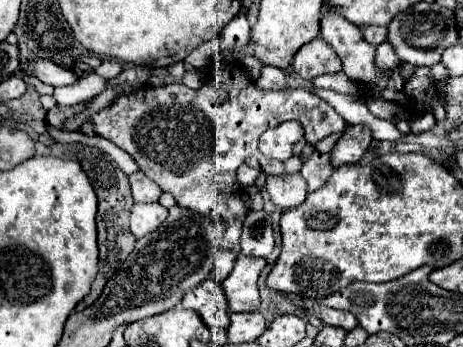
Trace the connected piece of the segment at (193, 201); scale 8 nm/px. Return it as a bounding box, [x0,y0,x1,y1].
[91,70,305,284]

